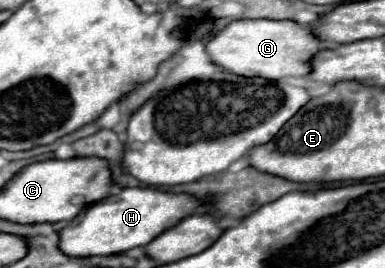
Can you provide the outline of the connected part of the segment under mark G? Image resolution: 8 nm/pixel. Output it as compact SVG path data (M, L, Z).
M238 19L228 23L224 29L214 33L206 43L206 53L218 67L242 75L242 77L264 77L264 79L282 79L282 77L304 77L304 59L318 51L324 43L316 43L308 35L308 27L296 25L294 21L270 21L270 19Z

